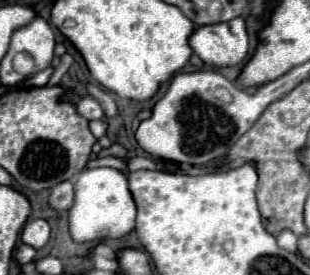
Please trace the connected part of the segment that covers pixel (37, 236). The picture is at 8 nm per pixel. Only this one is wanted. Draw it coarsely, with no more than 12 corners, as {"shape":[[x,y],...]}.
{"shape":[[42,218],[26,222],[22,242],[42,248],[50,240],[50,226]]}

